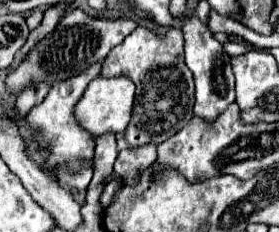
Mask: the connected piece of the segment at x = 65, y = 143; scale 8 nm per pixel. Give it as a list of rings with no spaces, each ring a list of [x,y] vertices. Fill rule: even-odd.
[[[102,61],[94,63],[90,69],[66,79],[66,81],[56,81],[50,89],[50,93],[44,97],[42,103],[34,105],[34,109],[30,109],[30,113],[26,115],[26,121],[38,129],[40,133],[36,135],[38,141],[48,143],[52,155],[48,157],[48,171],[58,179],[60,185],[70,185],[76,191],[84,191],[90,185],[92,179],[92,171],[90,161],[94,157],[94,147],[96,141],[94,137],[90,137],[90,133],[86,133],[86,129],[82,129],[74,117],[74,105],[80,101],[82,93],[86,91],[86,85],[98,77],[102,71]]]

